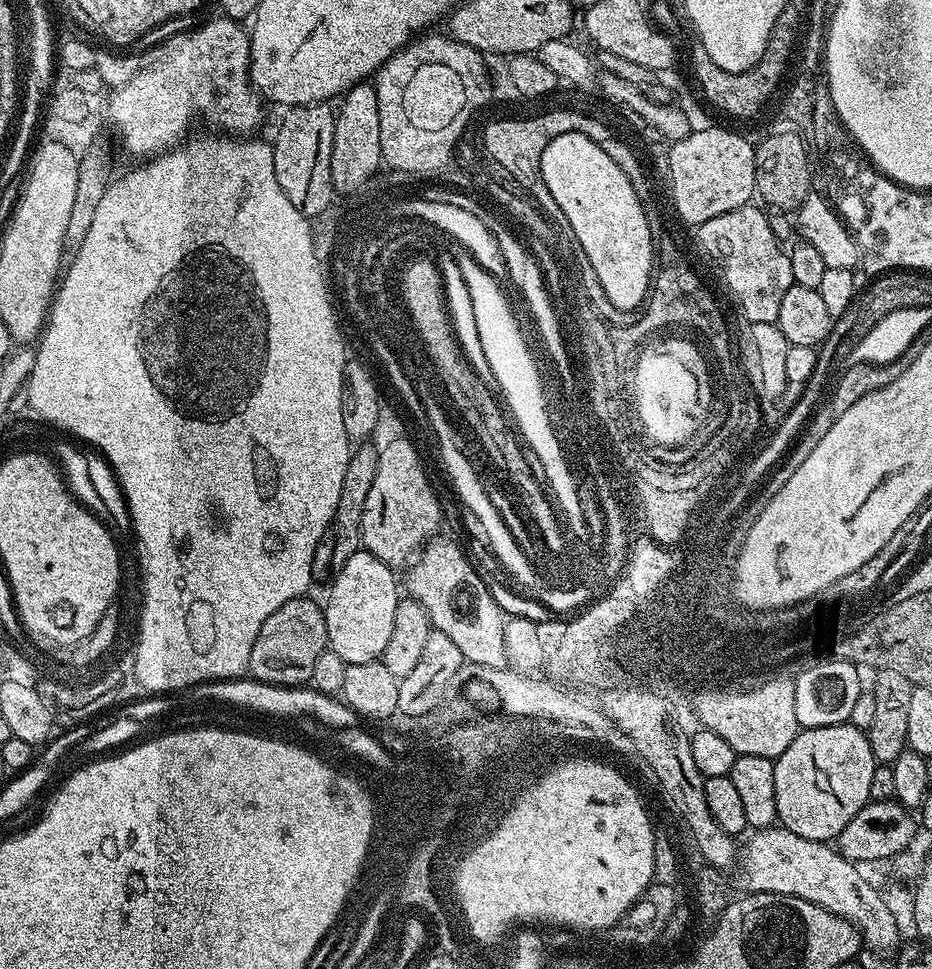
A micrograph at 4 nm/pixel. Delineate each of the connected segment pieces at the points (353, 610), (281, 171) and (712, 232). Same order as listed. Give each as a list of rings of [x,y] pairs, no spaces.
[[[361,550],[331,577],[332,589],[328,592],[328,601],[324,600],[322,604],[328,631],[327,647],[338,654],[338,658],[342,658],[345,664],[370,662],[383,657],[386,642],[390,642],[390,630],[394,630],[394,610],[402,598],[401,593],[396,593],[396,575],[388,565],[374,558],[374,554]]]
[[[325,102],[293,105],[285,112],[285,124],[279,126],[276,138],[272,140],[275,177],[299,212],[309,220],[314,220],[331,207],[331,198],[334,197],[330,155],[333,154],[335,111]]]
[[[752,207],[735,208],[699,225],[700,244],[704,247],[705,254],[724,271],[724,280],[744,311],[743,319],[749,324],[775,324],[778,306],[782,302],[782,294],[790,276],[788,257],[781,242],[776,240],[770,230],[765,209]]]

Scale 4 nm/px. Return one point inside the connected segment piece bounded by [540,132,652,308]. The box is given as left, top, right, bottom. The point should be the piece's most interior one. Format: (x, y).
(599, 201)

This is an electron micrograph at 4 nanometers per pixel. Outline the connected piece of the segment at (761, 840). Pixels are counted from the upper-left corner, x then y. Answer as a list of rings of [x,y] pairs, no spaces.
[[[779,826],[761,828],[751,833],[748,845],[743,845],[738,856],[738,869],[740,868],[740,884],[745,893],[749,892],[773,892],[774,894],[786,894],[794,898],[806,898],[806,902],[814,902],[814,906],[822,906],[830,910],[830,914],[838,914],[846,918],[860,932],[860,939],[871,951],[891,953],[901,947],[900,924],[892,913],[890,905],[884,901],[884,896],[859,872],[853,861],[838,851],[831,843],[822,840],[807,840],[798,838],[790,830]]]

